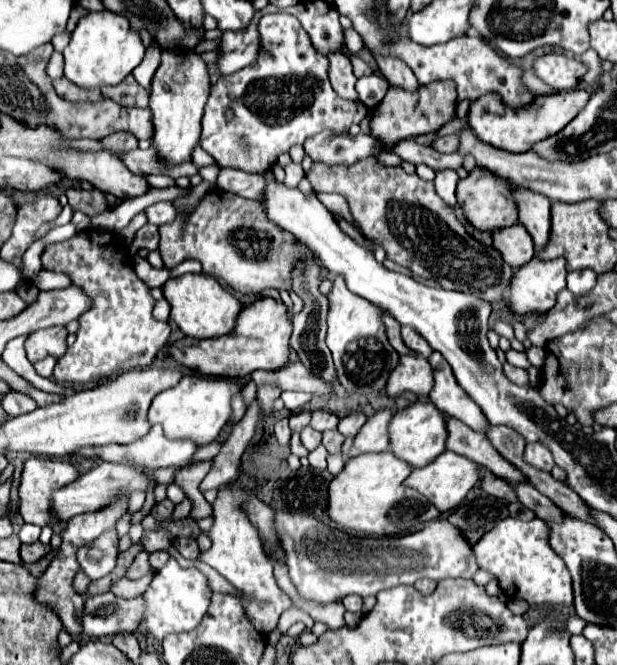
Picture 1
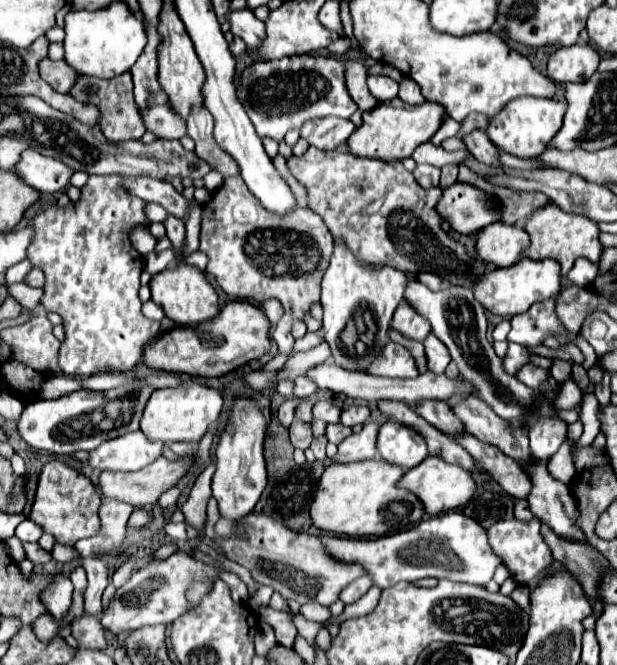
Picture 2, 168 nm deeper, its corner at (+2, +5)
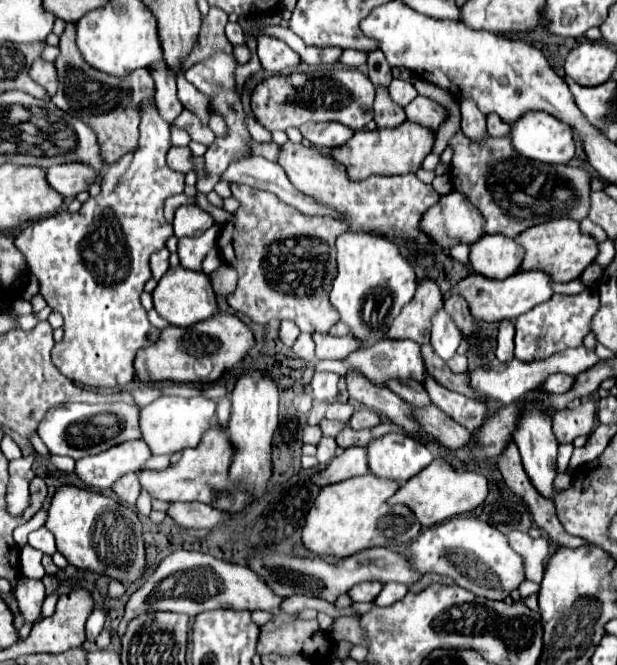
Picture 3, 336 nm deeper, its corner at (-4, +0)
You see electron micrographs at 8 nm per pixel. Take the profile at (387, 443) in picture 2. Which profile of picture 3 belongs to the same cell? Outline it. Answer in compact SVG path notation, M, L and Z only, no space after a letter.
M387 433L373 439L367 447L367 455L371 473L399 483L409 481L433 461L433 453L427 445L403 433Z

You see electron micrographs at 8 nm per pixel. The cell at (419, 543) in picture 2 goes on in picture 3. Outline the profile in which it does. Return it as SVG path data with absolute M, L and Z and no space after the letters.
M453 517L425 529L405 549L405 557L419 575L437 573L451 577L459 587L487 599L505 599L525 579L523 559L507 545L507 537L475 517Z

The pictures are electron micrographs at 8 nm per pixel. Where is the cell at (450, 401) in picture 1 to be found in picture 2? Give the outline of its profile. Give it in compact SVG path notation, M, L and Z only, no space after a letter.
M429 334L425 338L425 354L427 354L427 360L429 360L429 370L435 372L435 374L443 374L447 364L451 362L449 360L449 350L445 348L445 344L441 344L441 340L437 340L437 336Z

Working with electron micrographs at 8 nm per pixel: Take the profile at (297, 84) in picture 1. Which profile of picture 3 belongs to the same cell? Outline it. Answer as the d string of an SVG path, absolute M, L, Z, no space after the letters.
M323 67L313 77L307 73L273 75L263 79L251 95L251 109L267 131L287 131L289 127L301 127L307 121L339 121L353 131L363 129L373 119L373 83L359 69L349 67Z

